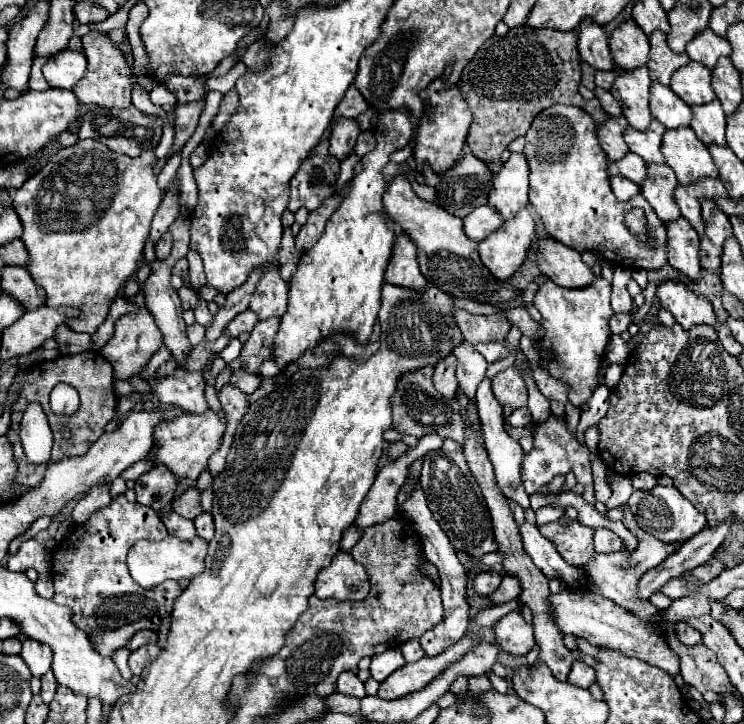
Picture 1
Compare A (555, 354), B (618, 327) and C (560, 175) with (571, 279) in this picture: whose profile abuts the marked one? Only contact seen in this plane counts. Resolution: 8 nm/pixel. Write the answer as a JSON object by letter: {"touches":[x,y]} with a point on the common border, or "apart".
{"A":{"touches":[568,287]},"B":"apart","C":{"touches":[564,244]}}

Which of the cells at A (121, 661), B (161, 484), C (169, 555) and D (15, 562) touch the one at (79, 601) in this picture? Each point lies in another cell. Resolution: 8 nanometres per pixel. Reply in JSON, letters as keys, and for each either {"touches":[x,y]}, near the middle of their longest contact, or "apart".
{"A":{"touches":[116,650]},"B":{"touches":[147,507]},"C":{"touches":[129,570]},"D":{"touches":[51,561]}}

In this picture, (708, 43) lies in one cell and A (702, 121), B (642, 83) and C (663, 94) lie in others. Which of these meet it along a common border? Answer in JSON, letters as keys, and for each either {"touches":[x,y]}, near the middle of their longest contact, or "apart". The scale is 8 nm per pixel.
{"A":"apart","B":"apart","C":"apart"}

